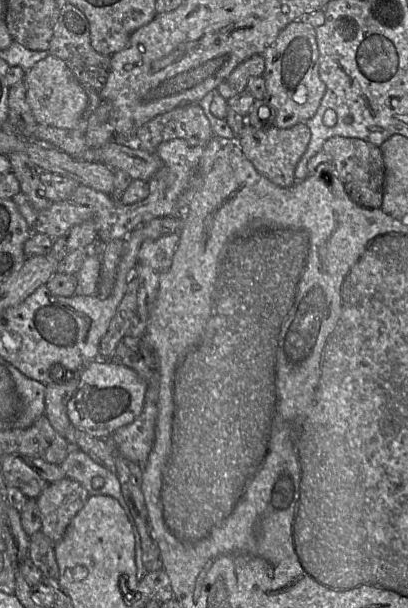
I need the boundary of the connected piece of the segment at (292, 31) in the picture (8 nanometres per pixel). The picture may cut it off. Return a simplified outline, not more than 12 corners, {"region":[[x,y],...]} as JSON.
{"region":[[289,23],[263,53],[271,126],[312,118],[325,94],[316,31]]}

